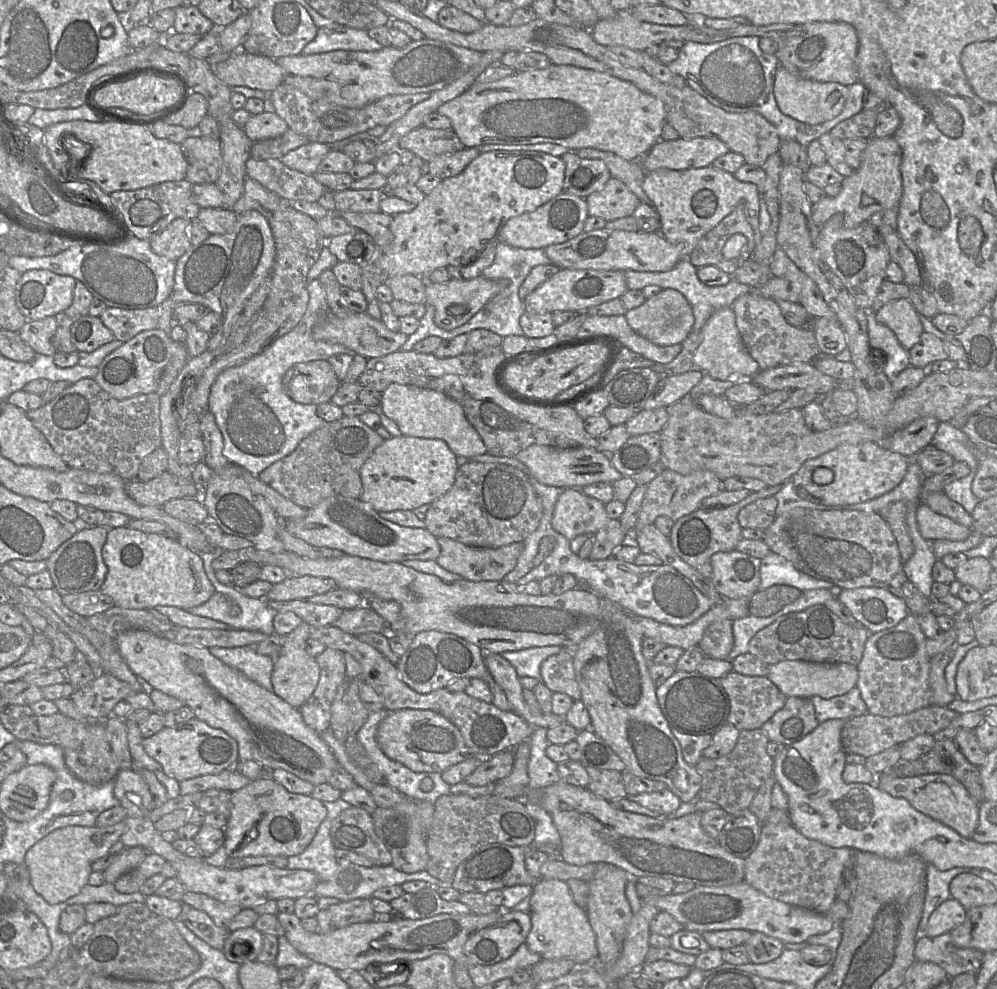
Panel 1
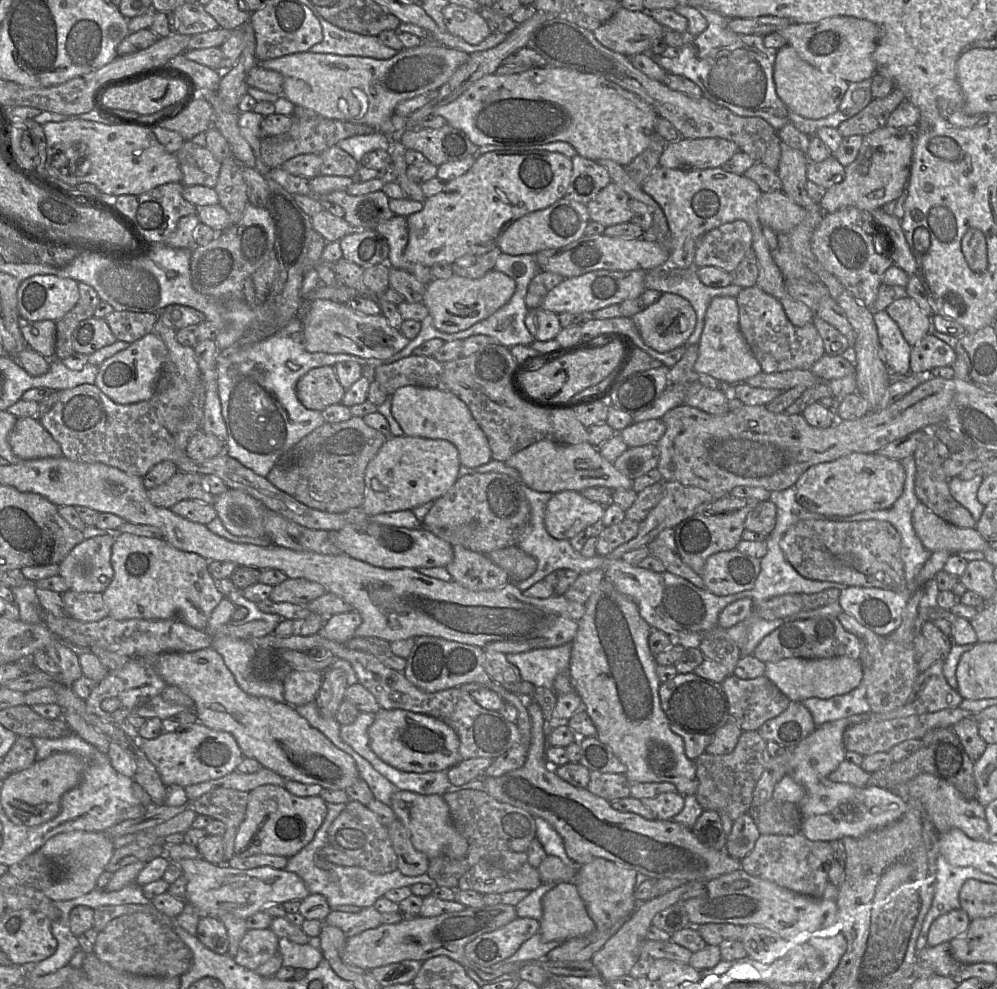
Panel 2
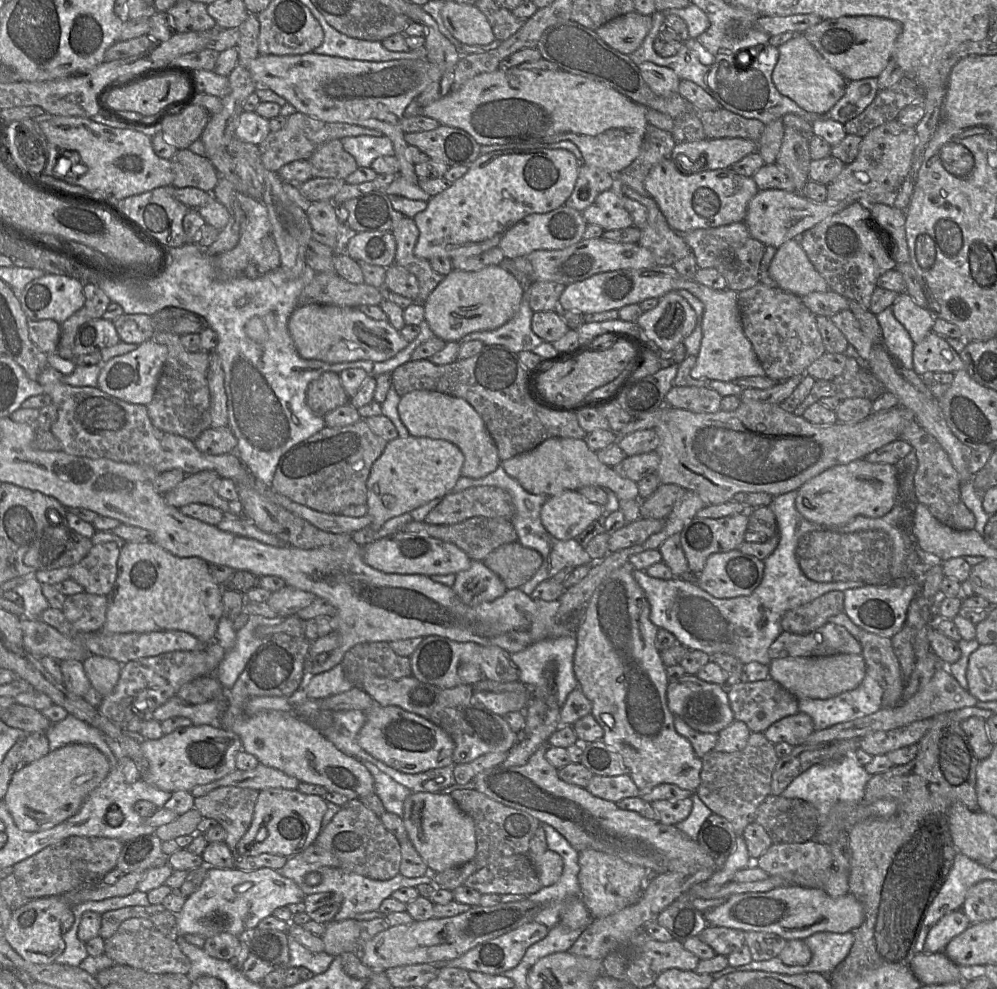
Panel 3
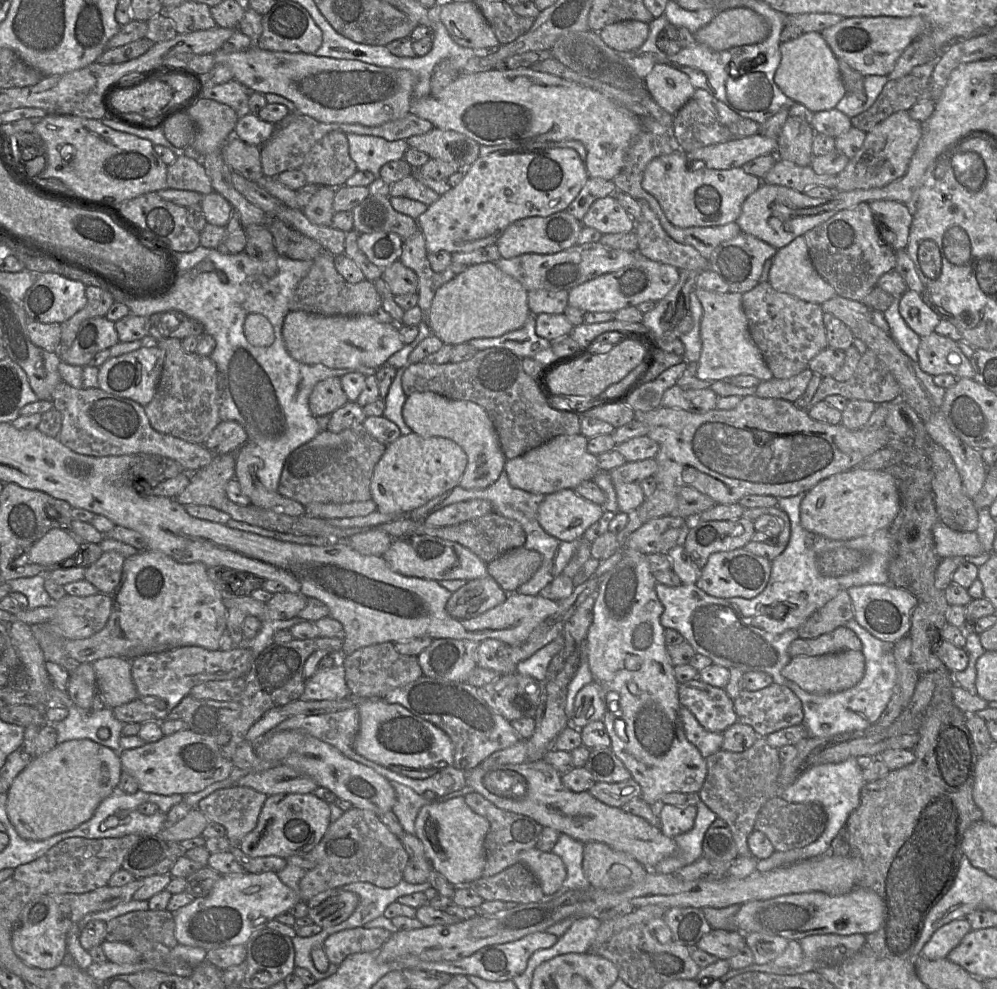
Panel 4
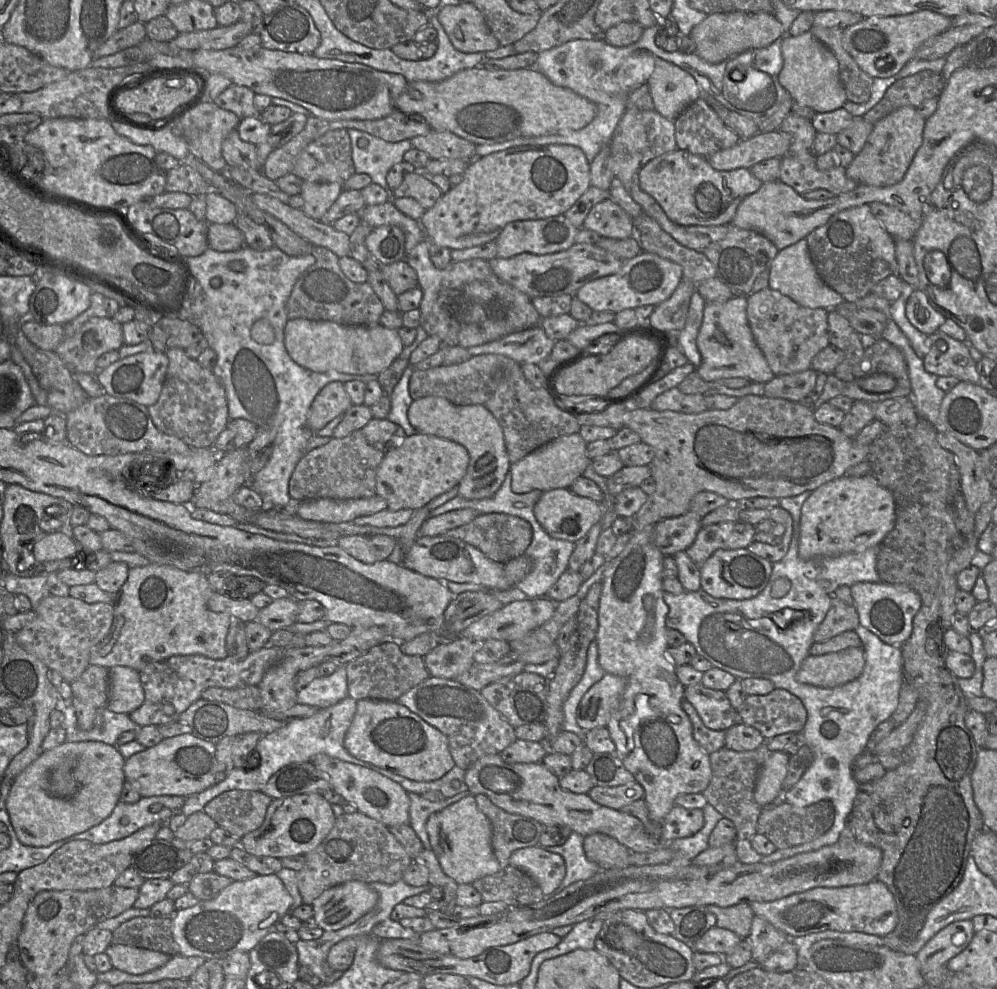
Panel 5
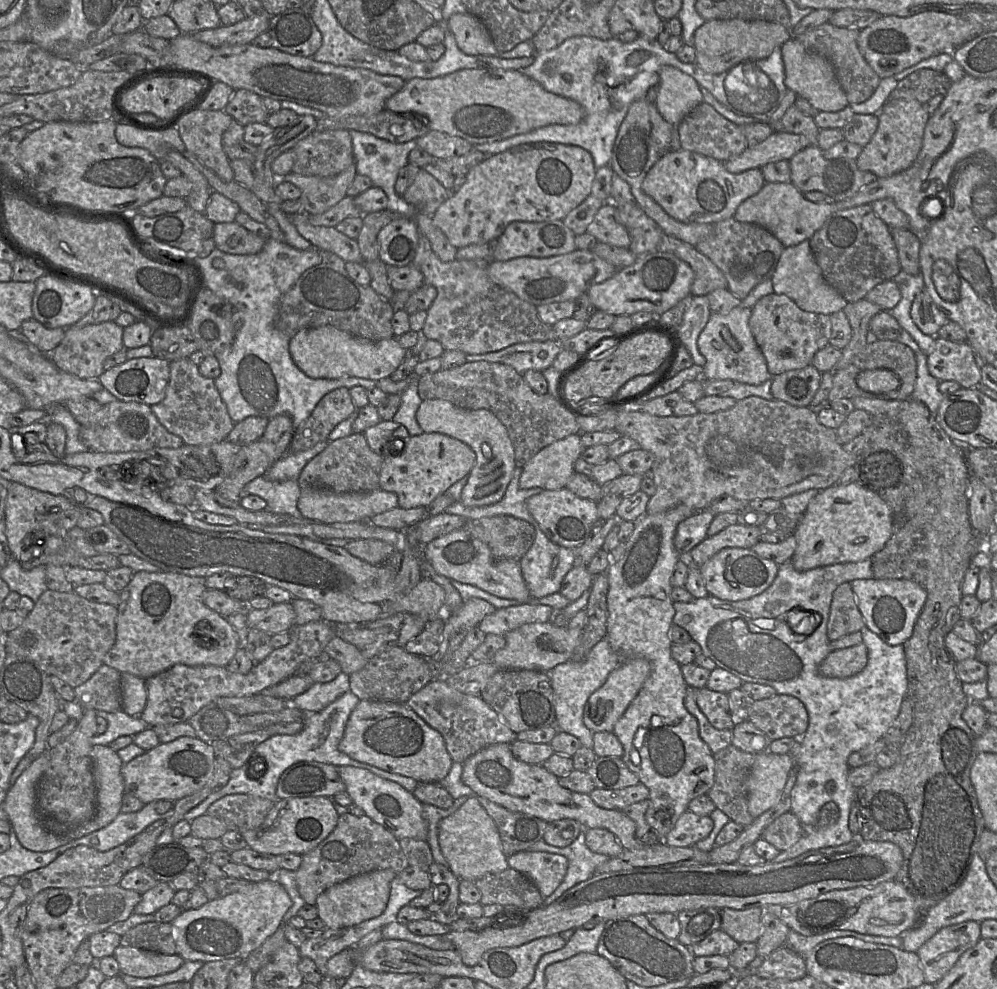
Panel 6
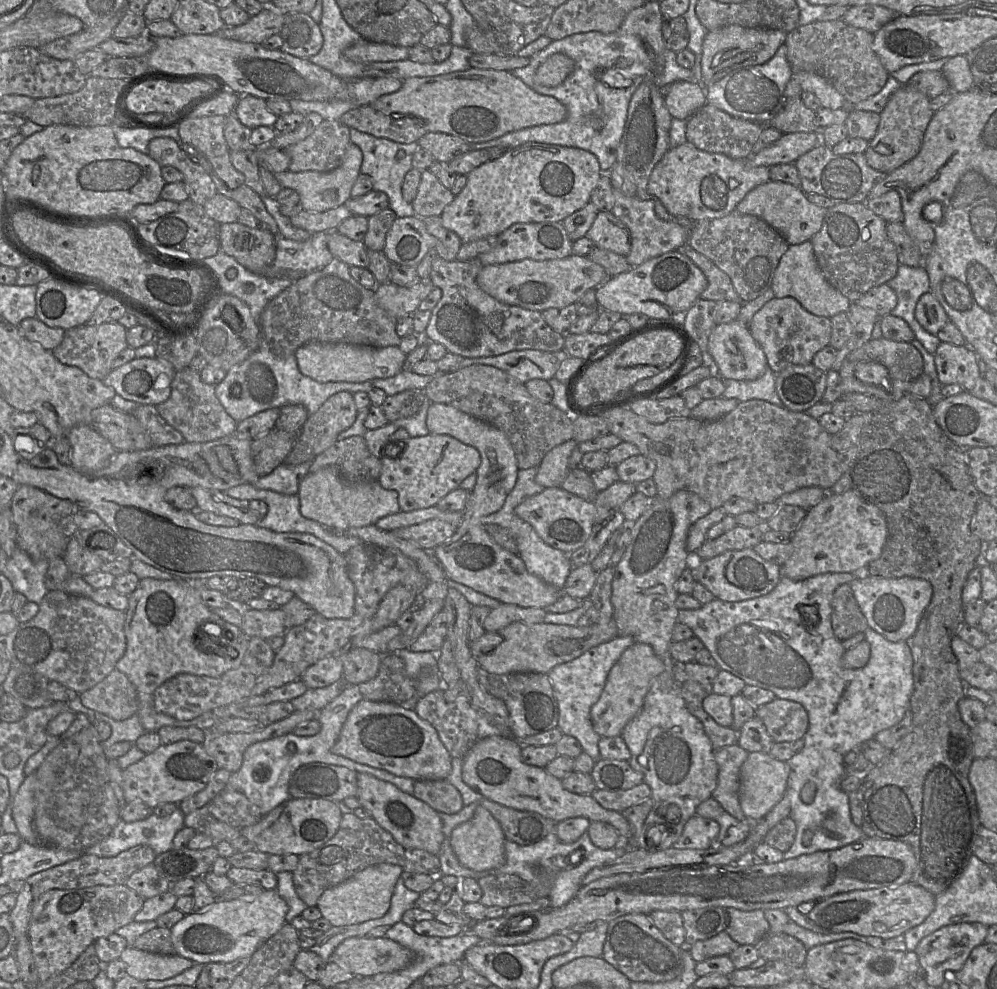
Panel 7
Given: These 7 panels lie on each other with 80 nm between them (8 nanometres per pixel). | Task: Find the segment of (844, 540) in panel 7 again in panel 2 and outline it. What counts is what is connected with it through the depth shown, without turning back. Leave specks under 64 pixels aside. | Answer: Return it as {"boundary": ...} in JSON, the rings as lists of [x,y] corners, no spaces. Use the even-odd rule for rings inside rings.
{"boundary":[[[851,453],[809,467],[795,484],[796,500],[813,513],[848,516],[891,507],[901,495],[904,481],[905,468],[902,461],[878,453]]]}

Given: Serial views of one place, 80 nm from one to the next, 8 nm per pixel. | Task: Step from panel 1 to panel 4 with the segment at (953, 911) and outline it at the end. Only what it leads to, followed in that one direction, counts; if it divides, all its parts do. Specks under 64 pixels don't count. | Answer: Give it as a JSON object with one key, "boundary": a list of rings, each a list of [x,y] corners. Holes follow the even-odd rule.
{"boundary":[[[966,918],[956,919],[941,926],[924,945],[920,955],[930,960],[946,958],[971,929]]]}

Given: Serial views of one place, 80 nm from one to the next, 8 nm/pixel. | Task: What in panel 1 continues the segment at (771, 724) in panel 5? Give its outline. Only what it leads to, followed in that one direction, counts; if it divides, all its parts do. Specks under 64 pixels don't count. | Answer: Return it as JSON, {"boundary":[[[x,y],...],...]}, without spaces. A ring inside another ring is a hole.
{"boundary":[[[731,671],[720,682],[730,701],[728,724],[734,725],[740,731],[761,728],[786,702],[787,696],[766,676],[745,676]]]}

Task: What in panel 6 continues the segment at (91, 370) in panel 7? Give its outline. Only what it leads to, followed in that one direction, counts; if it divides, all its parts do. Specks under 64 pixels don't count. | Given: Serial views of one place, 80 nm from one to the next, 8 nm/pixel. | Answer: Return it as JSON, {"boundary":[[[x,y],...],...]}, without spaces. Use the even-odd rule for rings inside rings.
{"boundary":[[[106,321],[81,328],[66,328],[64,338],[50,353],[49,357],[57,368],[82,379],[99,378],[105,371],[105,360],[123,349],[124,327],[116,321]]]}

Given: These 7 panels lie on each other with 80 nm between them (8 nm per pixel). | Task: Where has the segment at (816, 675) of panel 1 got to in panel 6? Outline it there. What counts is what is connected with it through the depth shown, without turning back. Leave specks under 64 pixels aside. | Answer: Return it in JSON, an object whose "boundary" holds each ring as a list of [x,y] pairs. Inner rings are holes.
{"boundary":[[[864,643],[835,650],[819,666],[821,675],[845,679],[861,672],[867,665],[868,653]]]}

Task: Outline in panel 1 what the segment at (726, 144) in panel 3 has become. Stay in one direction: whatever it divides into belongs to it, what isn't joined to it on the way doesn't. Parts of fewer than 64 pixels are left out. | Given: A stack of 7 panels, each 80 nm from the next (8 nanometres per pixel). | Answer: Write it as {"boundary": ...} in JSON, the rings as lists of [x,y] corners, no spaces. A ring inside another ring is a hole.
{"boundary":[[[678,138],[659,140],[640,160],[646,173],[657,169],[682,171],[712,166],[715,159],[730,152],[728,146],[716,138]]]}

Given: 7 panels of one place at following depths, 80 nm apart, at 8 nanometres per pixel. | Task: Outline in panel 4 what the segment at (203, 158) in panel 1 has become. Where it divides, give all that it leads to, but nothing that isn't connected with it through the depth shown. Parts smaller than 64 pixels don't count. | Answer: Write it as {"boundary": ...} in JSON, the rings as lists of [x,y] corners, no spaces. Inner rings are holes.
{"boundary":[[[185,154],[177,156],[176,160],[168,165],[167,183],[169,188],[196,191],[203,196],[214,191],[212,182],[202,164],[202,159],[194,159]]]}

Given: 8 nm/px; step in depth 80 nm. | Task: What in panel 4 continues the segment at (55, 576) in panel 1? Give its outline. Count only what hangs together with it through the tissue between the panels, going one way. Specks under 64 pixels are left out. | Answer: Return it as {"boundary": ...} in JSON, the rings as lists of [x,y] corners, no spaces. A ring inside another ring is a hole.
{"boundary":[[[115,551],[104,552],[102,556],[93,564],[85,568],[84,580],[93,584],[100,593],[111,595],[120,583],[125,557]]]}

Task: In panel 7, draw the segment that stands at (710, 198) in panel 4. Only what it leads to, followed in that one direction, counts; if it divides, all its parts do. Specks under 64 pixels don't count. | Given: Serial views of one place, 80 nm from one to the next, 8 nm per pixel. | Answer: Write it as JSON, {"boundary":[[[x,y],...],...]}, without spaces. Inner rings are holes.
{"boundary":[[[685,142],[670,147],[654,166],[648,179],[647,193],[659,200],[676,219],[697,222],[729,214],[750,190],[769,180],[767,166],[755,166],[745,158],[733,159],[705,152]]]}

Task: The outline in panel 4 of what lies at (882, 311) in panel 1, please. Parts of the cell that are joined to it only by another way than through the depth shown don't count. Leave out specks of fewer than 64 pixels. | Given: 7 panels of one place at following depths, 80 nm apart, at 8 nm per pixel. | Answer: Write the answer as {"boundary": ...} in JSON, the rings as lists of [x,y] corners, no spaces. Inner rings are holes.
{"boundary":[[[907,290],[900,297],[899,312],[921,338],[934,332],[941,318],[924,302],[922,294]]]}

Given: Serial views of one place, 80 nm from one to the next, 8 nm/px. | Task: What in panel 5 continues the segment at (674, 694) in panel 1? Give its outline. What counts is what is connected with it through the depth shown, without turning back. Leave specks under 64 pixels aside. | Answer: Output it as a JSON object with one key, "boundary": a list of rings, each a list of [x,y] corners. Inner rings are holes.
{"boundary":[[[702,683],[685,687],[684,698],[696,709],[704,725],[715,731],[726,731],[739,722],[739,714],[726,693],[705,687]]]}

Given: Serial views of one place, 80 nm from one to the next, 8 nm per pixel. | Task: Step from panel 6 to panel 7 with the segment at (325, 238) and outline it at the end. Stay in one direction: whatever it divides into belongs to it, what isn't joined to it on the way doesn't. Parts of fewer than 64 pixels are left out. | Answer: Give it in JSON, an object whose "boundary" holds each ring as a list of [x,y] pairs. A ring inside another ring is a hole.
{"boundary":[[[334,230],[327,232],[327,246],[334,258],[347,265],[368,268],[367,248],[362,241],[352,240]]]}

